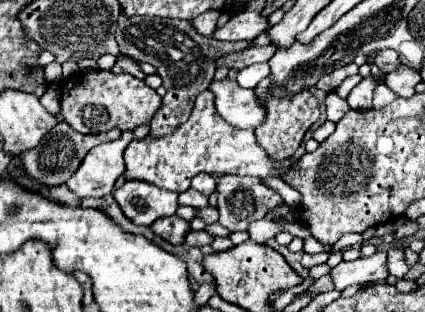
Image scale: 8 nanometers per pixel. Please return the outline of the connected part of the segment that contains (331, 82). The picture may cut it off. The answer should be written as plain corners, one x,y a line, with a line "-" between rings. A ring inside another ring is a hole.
345,65
345,67
341,67
341,69
337,69
337,71
333,71
333,73
325,75
325,77
321,77
321,79
317,81
317,89
325,91
325,93
331,93
331,91
337,89
337,85
339,85
345,77
355,75
357,71
359,71
357,65

